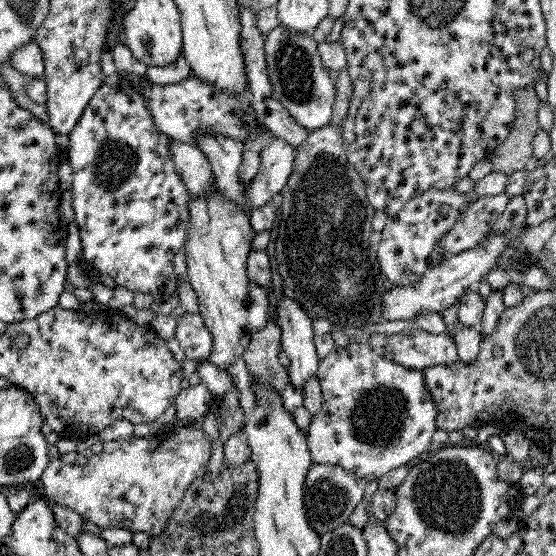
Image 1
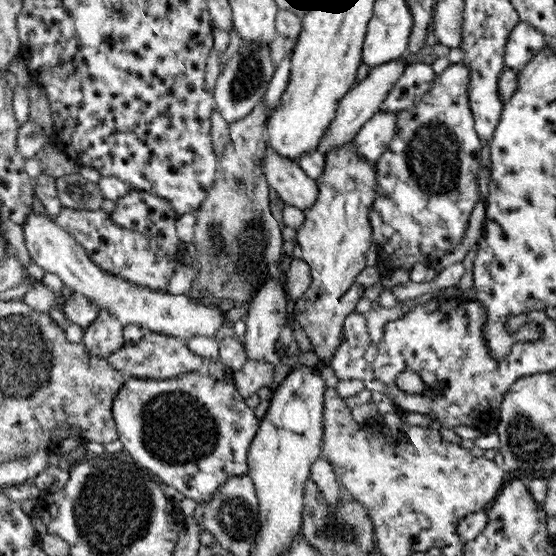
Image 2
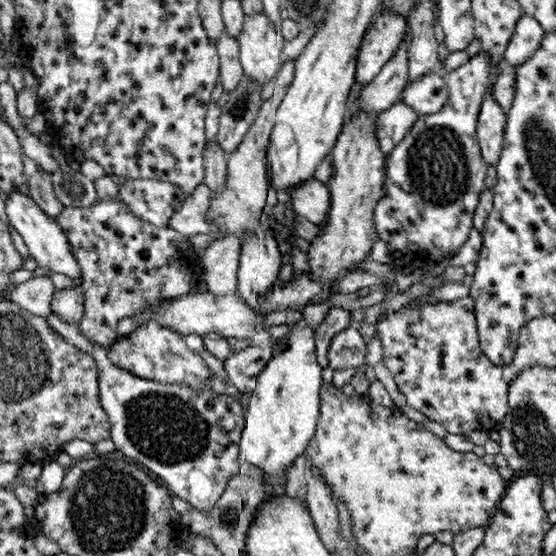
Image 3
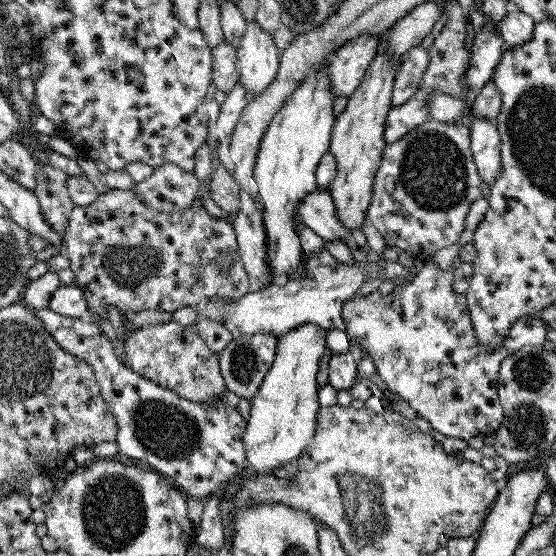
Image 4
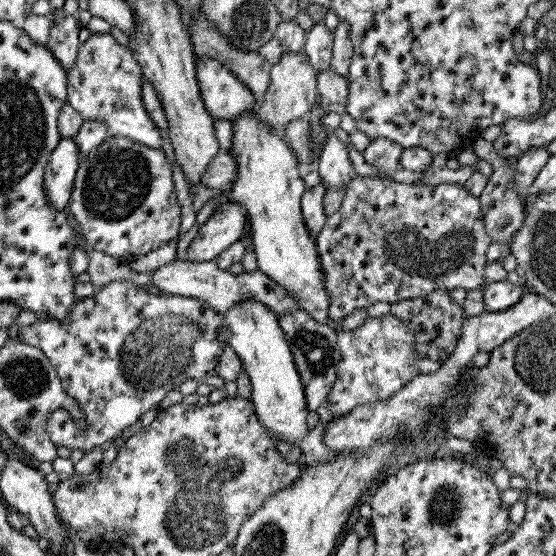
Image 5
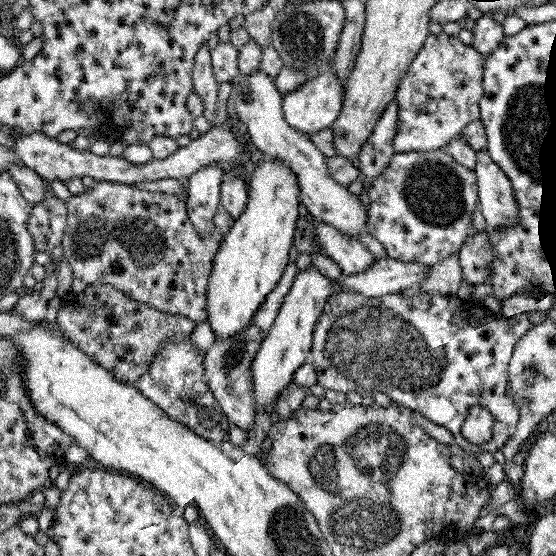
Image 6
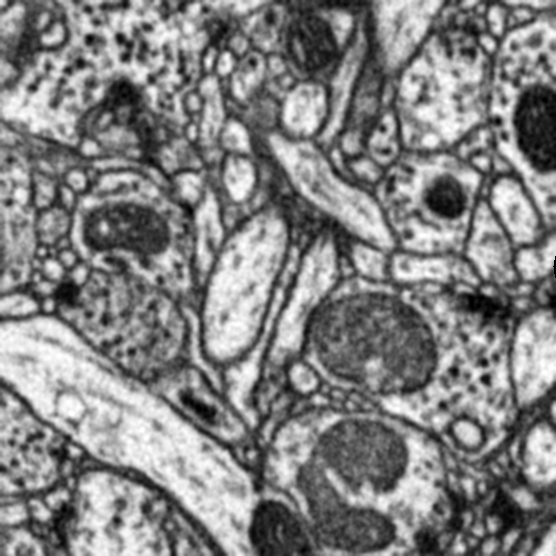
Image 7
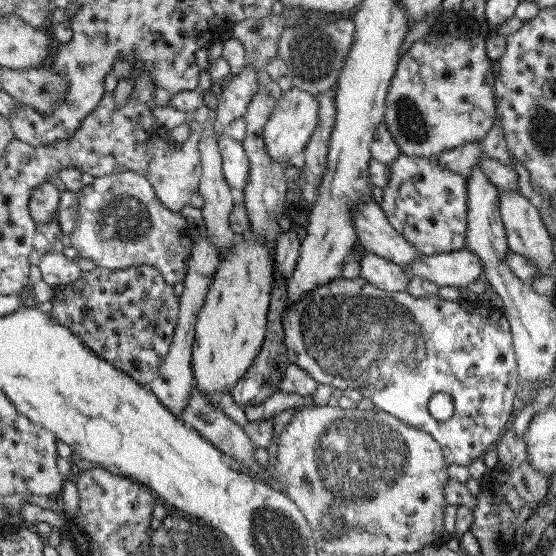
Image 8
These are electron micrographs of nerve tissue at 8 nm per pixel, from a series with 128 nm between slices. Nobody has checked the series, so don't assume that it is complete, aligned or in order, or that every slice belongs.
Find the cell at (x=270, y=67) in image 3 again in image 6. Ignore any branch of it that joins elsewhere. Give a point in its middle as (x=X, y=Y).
(x=259, y=104)

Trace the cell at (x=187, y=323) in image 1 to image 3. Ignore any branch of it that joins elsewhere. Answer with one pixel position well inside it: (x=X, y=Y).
(x=349, y=350)

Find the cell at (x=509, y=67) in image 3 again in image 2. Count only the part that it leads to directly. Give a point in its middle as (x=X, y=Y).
(x=525, y=41)

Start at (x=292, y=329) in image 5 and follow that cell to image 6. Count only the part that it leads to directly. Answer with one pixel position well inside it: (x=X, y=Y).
(x=229, y=365)

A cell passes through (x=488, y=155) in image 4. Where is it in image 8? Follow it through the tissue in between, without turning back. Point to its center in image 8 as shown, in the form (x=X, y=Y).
(x=526, y=232)

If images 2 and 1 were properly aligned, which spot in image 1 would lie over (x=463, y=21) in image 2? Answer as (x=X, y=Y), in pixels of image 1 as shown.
(x=87, y=31)

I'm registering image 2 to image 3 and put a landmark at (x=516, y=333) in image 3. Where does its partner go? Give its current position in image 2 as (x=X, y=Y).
(x=510, y=330)

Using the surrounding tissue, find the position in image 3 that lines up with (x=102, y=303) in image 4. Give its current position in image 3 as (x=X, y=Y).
(x=97, y=303)

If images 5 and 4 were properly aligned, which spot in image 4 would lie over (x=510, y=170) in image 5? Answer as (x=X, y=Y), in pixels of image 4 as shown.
(x=49, y=177)

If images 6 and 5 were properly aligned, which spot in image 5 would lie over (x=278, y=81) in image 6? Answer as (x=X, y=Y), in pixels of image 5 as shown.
(x=270, y=77)

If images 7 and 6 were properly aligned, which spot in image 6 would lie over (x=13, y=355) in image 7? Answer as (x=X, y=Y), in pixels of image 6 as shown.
(x=6, y=359)

